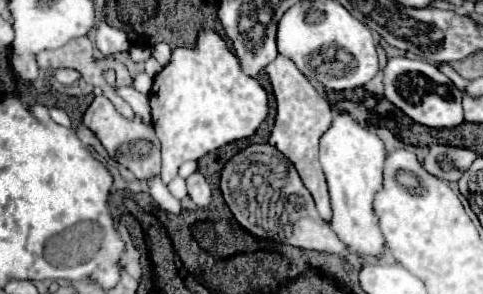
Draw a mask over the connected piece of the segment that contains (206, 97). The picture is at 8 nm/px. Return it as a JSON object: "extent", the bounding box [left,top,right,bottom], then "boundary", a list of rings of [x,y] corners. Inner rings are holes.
{"extent":[151,31,267,183],"boundary":[[[201,31],[193,49],[177,47],[169,65],[157,73],[151,89],[151,115],[157,139],[161,143],[161,179],[163,183],[169,183],[177,175],[179,165],[187,159],[201,159],[205,153],[231,141],[251,137],[267,117],[267,93],[253,77],[243,73],[237,57],[227,47],[223,37],[219,37],[215,31]]]}

